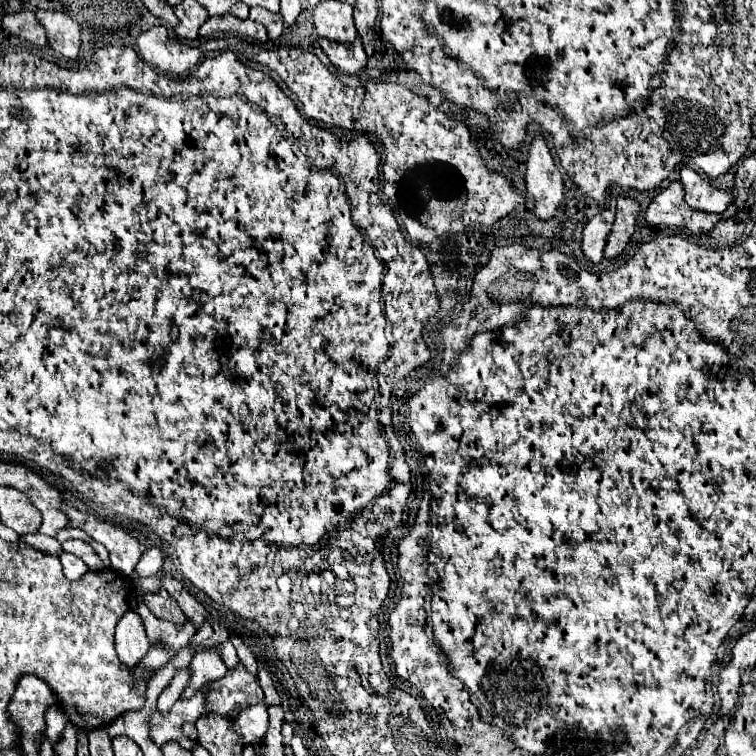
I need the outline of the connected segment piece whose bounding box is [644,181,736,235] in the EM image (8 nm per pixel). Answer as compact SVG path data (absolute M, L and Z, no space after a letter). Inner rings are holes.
M672 181L664 191L660 191L648 205L644 219L648 225L668 225L678 229L688 229L692 233L708 233L720 219L728 219L736 213L736 207L730 205L724 213L702 213L690 209L684 201L684 187L680 181Z

